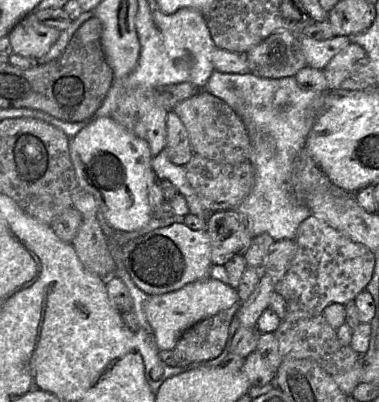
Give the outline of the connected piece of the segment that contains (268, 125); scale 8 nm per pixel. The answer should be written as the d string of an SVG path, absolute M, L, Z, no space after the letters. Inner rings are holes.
M216 70L213 71L203 89L226 102L236 112L243 121L251 140L251 163L255 169L255 181L251 192L235 211L244 216L253 238L267 233L274 241L294 240L301 222L313 214L306 203L299 201L292 194L286 183L286 174L289 173L295 158L306 145L307 136L323 108L324 92L302 89L294 76L270 79L252 73L222 73Z

